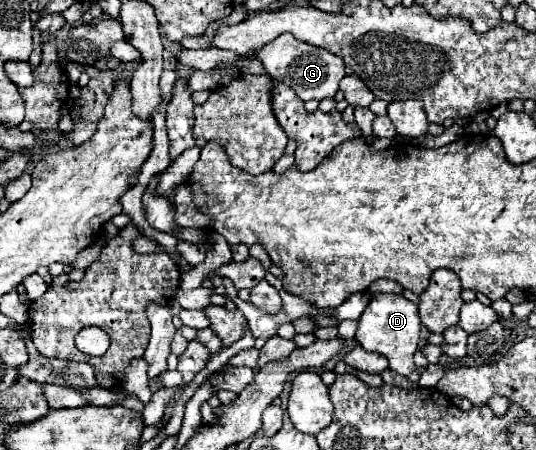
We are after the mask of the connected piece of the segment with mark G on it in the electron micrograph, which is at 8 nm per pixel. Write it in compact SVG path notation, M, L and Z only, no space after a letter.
M282 34L276 40L272 40L270 44L262 46L260 50L254 50L246 56L240 58L240 62L248 62L248 60L260 60L264 70L278 82L284 82L286 86L290 86L296 96L300 100L324 100L324 98L334 98L334 94L338 92L338 82L344 78L344 64L342 58L330 54L324 48L318 46L310 46L304 44L300 40L296 40L290 34Z

